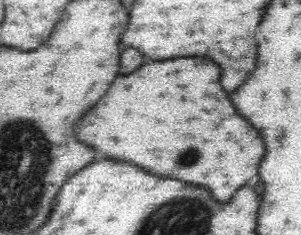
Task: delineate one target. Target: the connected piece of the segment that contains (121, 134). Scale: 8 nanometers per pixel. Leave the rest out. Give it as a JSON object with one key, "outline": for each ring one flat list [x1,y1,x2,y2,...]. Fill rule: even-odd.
{"outline":[[183,57,149,63,131,75,119,77,111,85,109,107,99,101,91,111,87,111,75,127,77,139,105,153,105,157,135,163,153,175,205,185,217,201,227,203,233,199,237,189,241,189,251,177,259,175,259,159,263,159,263,151,267,149,263,147,263,139,259,139,255,127,235,111,229,95,219,83,219,77,219,65,211,63,211,59],[103,109,109,109,109,123,99,115]]}

